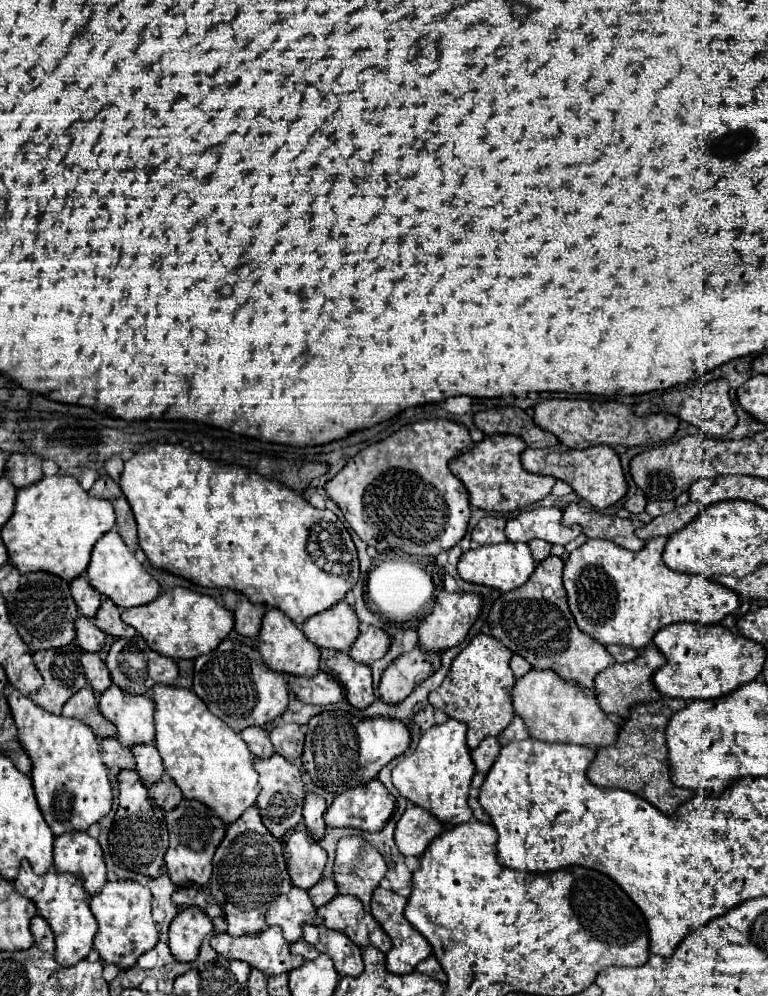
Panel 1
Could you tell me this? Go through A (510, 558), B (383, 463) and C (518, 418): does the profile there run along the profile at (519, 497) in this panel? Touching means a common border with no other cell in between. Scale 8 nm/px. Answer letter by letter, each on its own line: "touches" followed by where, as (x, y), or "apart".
A: apart
B: touches (458, 477)
C: touches (510, 434)

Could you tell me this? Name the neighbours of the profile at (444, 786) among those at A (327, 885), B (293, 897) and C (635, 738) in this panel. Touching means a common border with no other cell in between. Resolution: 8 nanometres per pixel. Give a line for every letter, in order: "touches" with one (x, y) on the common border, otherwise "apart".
A: apart
B: apart
C: apart

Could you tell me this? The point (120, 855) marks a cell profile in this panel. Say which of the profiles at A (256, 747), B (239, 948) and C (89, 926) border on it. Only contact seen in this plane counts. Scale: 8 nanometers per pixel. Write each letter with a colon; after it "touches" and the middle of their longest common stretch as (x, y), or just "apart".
A: apart
B: apart
C: apart

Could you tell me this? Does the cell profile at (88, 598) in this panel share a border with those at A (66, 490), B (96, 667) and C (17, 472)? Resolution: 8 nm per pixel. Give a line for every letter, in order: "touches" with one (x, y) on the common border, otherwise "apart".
A: touches (76, 576)
B: apart
C: apart

